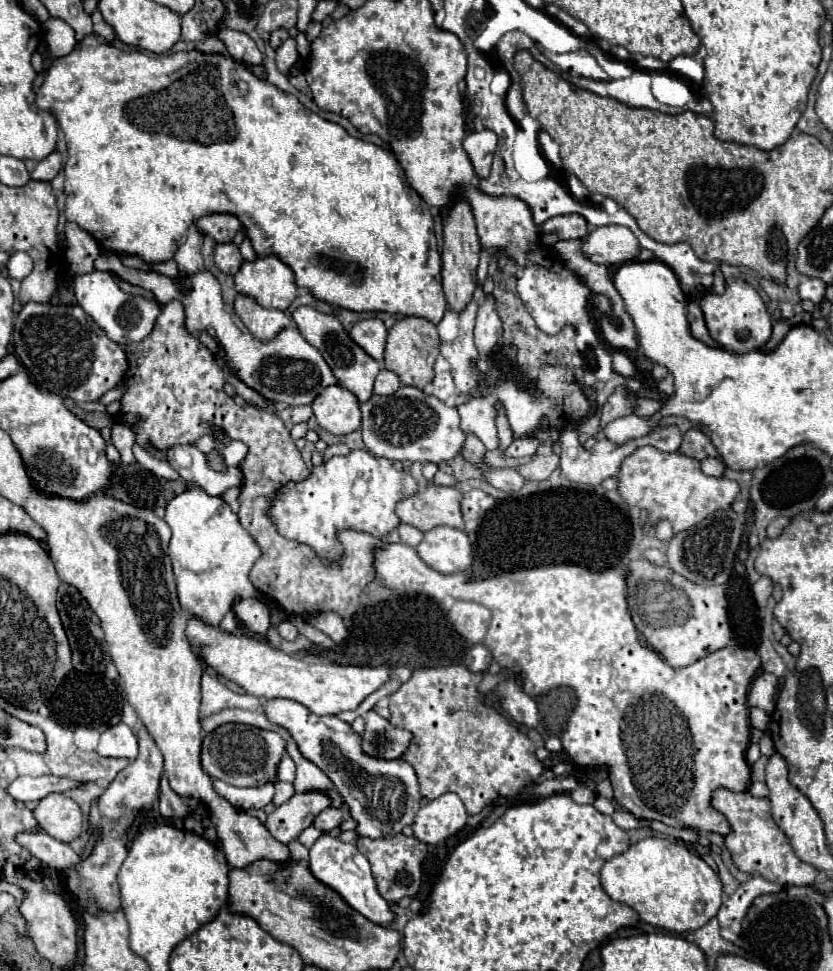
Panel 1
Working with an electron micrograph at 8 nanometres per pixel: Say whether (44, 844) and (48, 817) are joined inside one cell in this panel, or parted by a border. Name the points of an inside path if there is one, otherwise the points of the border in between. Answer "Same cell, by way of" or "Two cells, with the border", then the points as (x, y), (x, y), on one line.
Two cells, with the border (41, 828), (48, 835), (54, 837), (54, 839), (59, 839), (64, 843), (69, 843)

